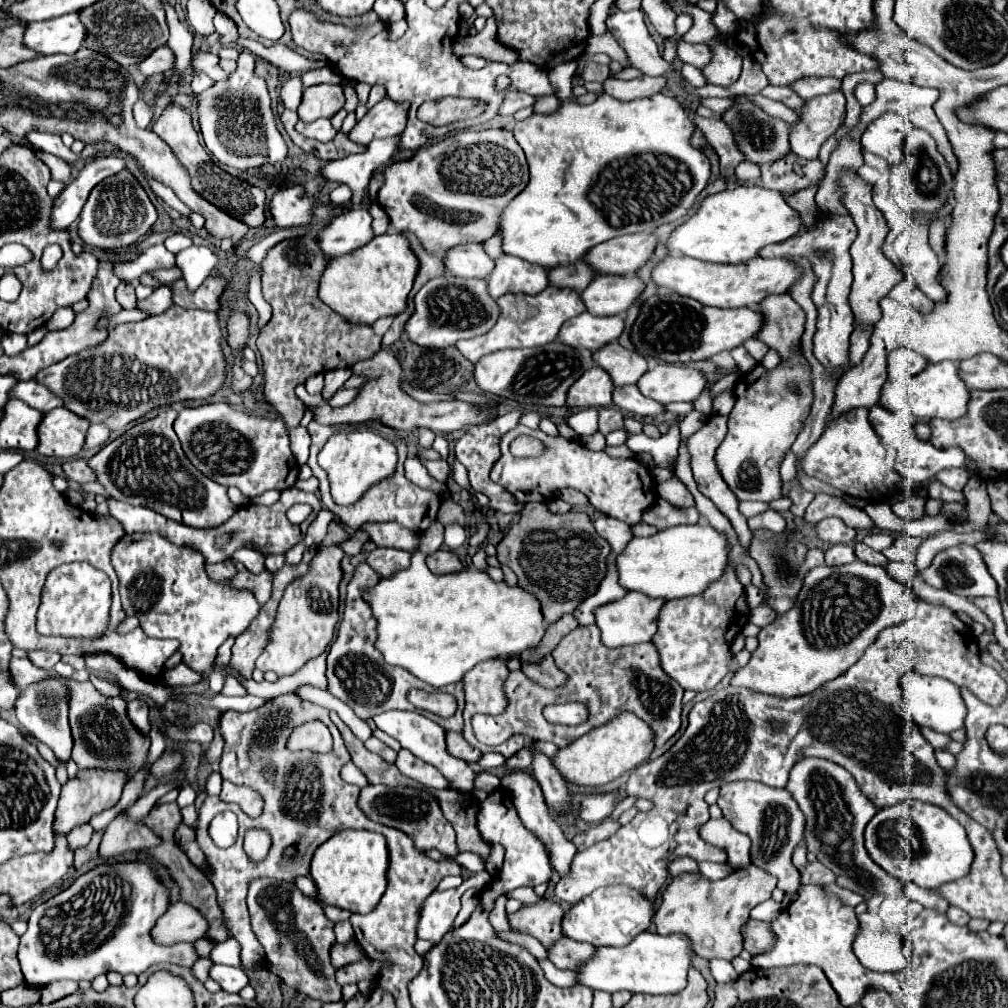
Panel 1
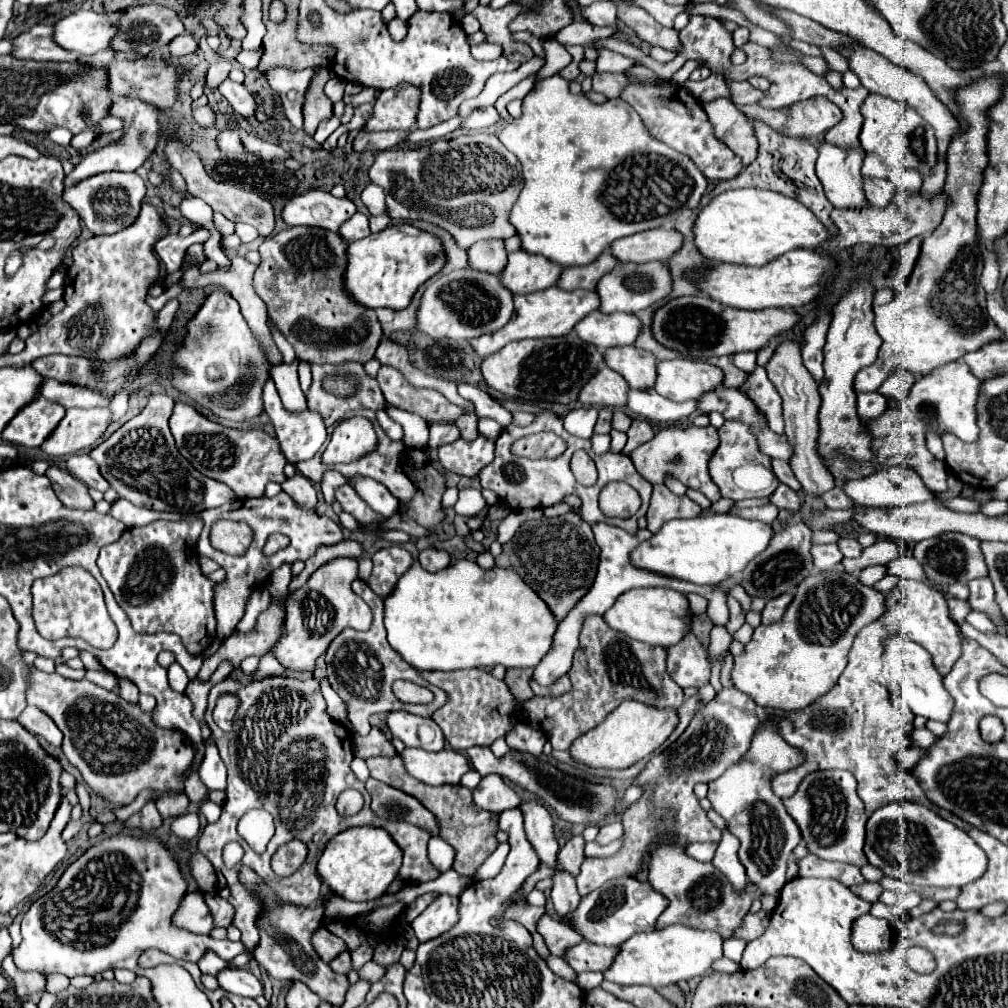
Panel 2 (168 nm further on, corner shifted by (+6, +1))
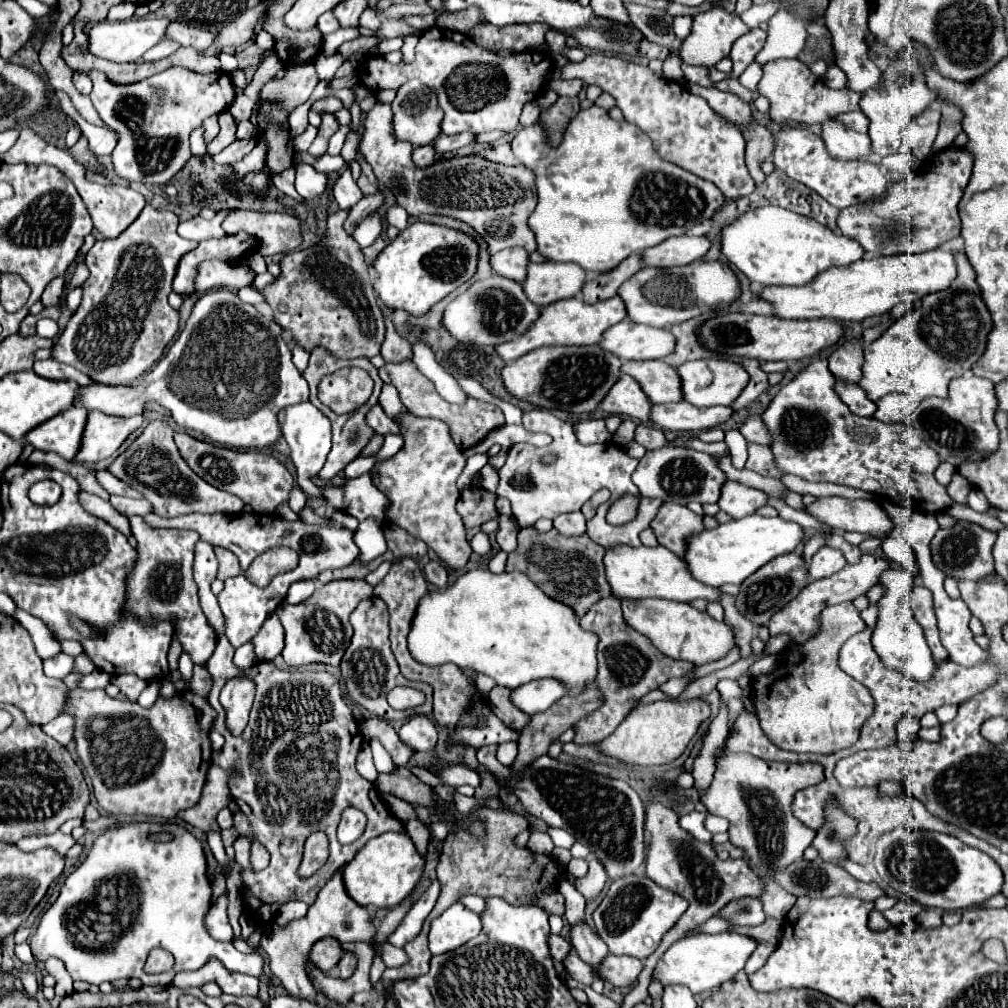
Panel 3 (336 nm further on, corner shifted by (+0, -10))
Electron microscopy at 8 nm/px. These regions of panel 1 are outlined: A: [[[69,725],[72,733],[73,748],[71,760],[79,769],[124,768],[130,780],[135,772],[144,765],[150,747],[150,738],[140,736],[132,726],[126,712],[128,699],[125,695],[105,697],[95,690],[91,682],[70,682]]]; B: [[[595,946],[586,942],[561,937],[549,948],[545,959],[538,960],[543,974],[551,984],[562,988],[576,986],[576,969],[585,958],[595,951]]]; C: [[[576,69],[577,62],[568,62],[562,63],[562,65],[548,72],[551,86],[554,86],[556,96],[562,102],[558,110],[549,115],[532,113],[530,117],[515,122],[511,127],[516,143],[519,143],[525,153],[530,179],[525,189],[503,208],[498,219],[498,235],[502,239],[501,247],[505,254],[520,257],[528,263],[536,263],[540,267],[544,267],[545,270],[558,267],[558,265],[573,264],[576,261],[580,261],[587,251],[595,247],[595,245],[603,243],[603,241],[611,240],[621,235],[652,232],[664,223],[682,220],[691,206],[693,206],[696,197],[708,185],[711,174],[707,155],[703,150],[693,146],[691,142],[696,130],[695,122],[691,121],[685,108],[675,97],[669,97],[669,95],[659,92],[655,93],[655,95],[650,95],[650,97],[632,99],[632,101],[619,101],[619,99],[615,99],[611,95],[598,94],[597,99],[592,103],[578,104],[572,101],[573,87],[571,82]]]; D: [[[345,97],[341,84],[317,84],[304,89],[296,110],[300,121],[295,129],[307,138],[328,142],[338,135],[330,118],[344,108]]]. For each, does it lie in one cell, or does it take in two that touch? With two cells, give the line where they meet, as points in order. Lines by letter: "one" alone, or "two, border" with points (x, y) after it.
A: one
B: two, border (546, 958), (558, 968), (575, 970)
C: one
D: two, border (329, 118), (319, 117), (311, 122), (300, 121)

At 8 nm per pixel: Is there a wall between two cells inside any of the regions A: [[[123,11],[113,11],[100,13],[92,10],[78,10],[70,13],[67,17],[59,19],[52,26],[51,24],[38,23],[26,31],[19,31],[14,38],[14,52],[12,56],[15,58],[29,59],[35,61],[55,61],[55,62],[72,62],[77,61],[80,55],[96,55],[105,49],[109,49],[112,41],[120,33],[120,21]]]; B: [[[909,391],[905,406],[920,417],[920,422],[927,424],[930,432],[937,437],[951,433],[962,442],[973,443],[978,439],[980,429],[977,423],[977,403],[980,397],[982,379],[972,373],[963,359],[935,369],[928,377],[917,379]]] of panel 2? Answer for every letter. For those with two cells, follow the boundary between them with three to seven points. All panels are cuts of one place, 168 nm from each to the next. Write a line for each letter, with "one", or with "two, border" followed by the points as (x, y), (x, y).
A: two, border (54, 25), (54, 40), (59, 45), (80, 54)
B: one

